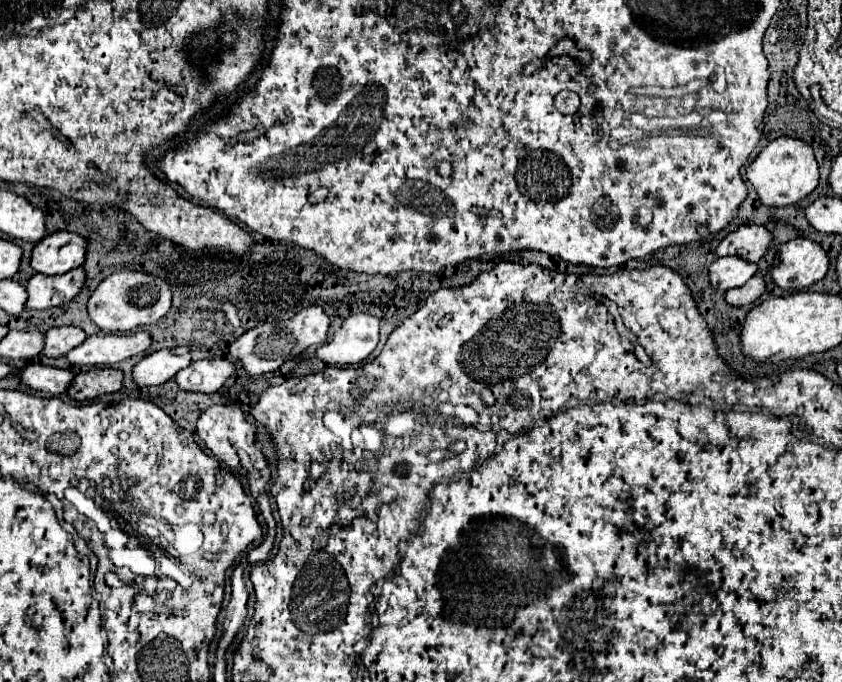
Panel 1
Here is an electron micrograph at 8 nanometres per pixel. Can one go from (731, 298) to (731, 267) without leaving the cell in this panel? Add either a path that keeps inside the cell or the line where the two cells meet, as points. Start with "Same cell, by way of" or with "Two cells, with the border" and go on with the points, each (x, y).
Two cells, with the border (725, 293), (732, 288), (744, 286), (752, 276), (758, 273)

